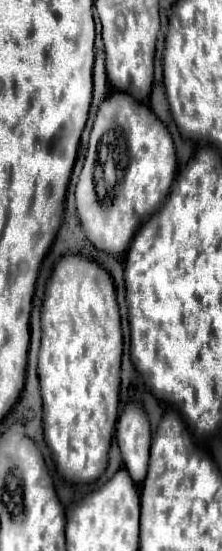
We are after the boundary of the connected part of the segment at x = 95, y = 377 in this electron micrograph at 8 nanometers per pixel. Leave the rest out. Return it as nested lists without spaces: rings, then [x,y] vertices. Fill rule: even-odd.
[[[68,253],[60,257],[44,289],[42,301],[42,347],[38,355],[40,393],[44,401],[44,437],[56,461],[58,473],[72,483],[96,481],[108,461],[108,447],[112,431],[118,419],[120,407],[120,357],[122,357],[122,333],[120,313],[116,303],[116,287],[106,269],[98,263],[82,257],[80,253]]]

